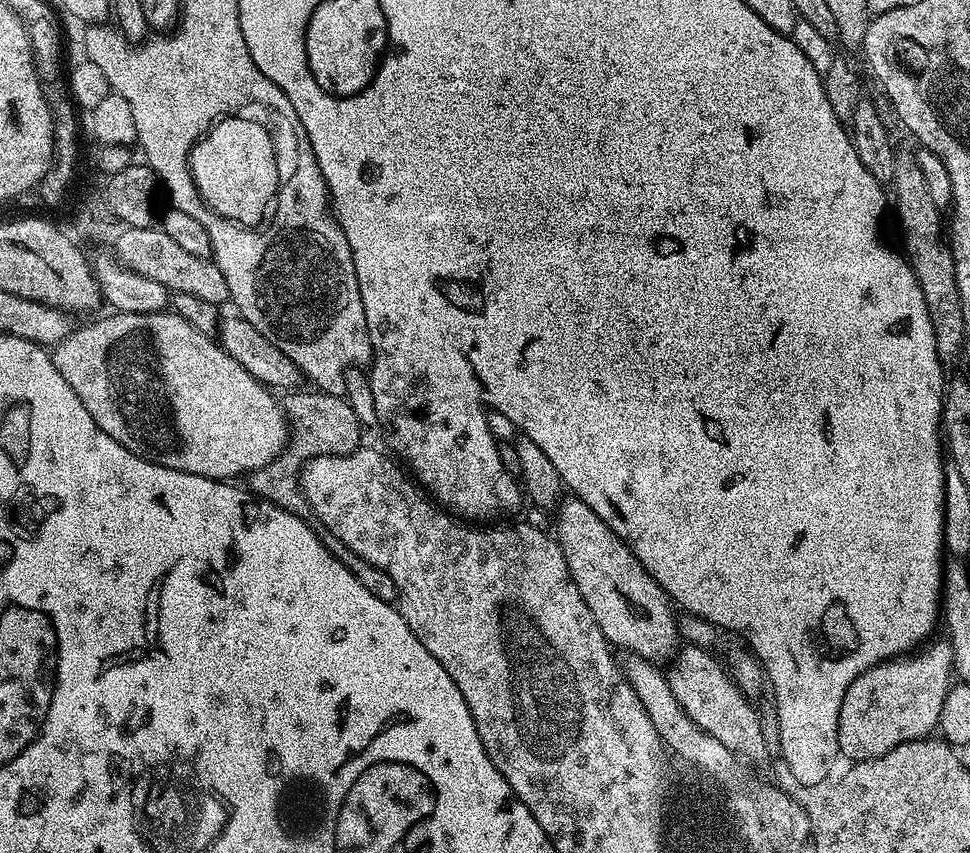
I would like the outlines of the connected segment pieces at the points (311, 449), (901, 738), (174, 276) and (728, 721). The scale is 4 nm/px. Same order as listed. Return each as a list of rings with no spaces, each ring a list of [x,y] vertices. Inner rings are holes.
[[[319,390],[300,391],[289,391],[285,395],[288,397],[283,397],[282,400],[284,417],[288,420],[288,445],[280,451],[278,458],[247,477],[246,488],[261,500],[268,500],[298,518],[311,521],[312,507],[306,502],[304,492],[300,489],[300,472],[306,462],[319,456],[349,456],[362,443],[358,416],[344,396]]]
[[[947,639],[935,640],[911,654],[874,664],[870,670],[866,670],[858,678],[854,678],[854,682],[850,682],[842,698],[842,710],[838,714],[838,752],[839,755],[844,755],[848,762],[878,758],[894,750],[894,746],[902,742],[923,740],[937,731],[942,714],[942,702],[946,702],[946,694],[954,683],[954,654]]]
[[[160,226],[125,227],[123,231],[116,240],[114,255],[125,268],[146,278],[154,278],[154,282],[162,282],[162,286],[167,288],[169,293],[194,294],[204,302],[217,306],[229,301],[226,274],[222,274],[222,270],[212,258],[182,250],[182,246],[178,246],[178,242],[174,242],[174,238],[170,238],[170,234],[166,234]]]
[[[696,645],[683,648],[676,656],[678,664],[668,670],[666,676],[674,698],[698,727],[717,738],[738,757],[744,760],[750,758],[765,761],[767,752],[760,729],[760,716],[756,712],[754,714],[750,706],[751,701],[744,693],[731,690],[730,678],[725,669],[714,671],[713,664],[707,662],[711,655],[707,649],[698,648]]]

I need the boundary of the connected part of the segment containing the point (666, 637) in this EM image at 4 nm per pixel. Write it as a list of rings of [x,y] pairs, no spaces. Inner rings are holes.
[[[566,498],[555,509],[554,539],[566,558],[582,602],[590,606],[590,614],[598,622],[609,645],[625,648],[628,654],[651,662],[661,662],[677,651],[676,640],[681,639],[678,616],[675,616],[670,598],[658,586],[653,573],[638,562],[630,546],[584,500]]]

